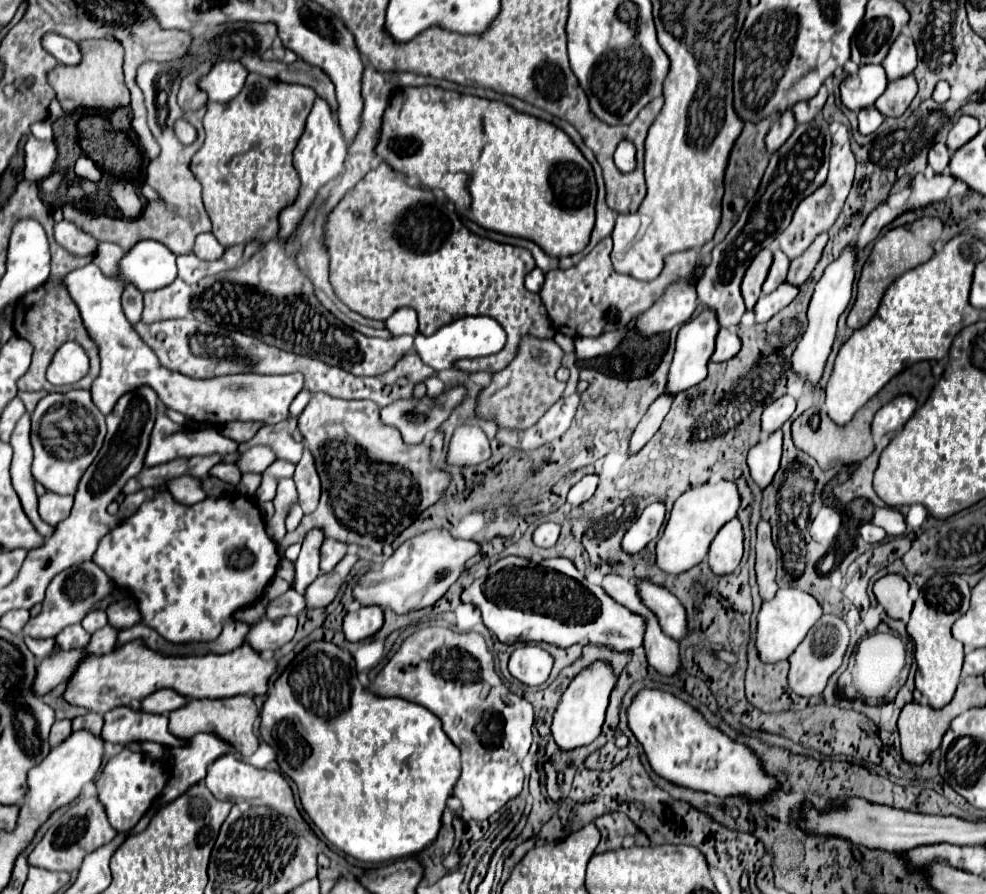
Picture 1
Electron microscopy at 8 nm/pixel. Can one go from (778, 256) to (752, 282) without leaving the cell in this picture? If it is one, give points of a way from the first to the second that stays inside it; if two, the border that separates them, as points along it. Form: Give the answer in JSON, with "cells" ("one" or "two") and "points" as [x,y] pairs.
{"cells":"two","points":[[762,294],[763,284],[765,283],[769,270],[772,266],[773,248]]}

